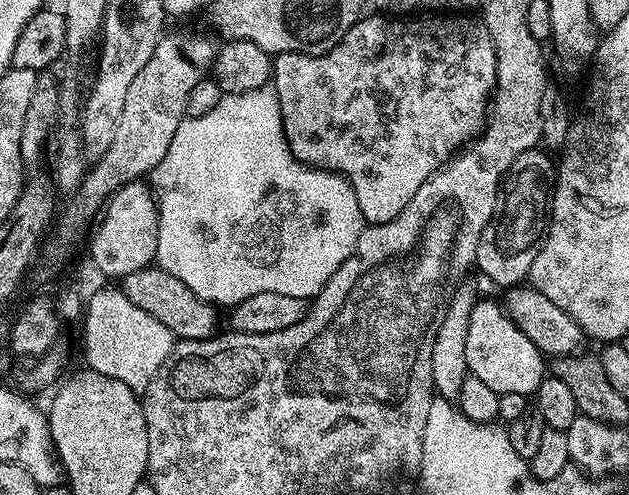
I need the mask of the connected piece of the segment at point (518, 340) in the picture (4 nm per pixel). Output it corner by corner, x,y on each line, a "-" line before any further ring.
477,300
470,311
470,323
466,331
466,363
469,374
496,393
513,393
528,397
535,394
546,376
545,354
527,335
508,318
508,312
499,300

